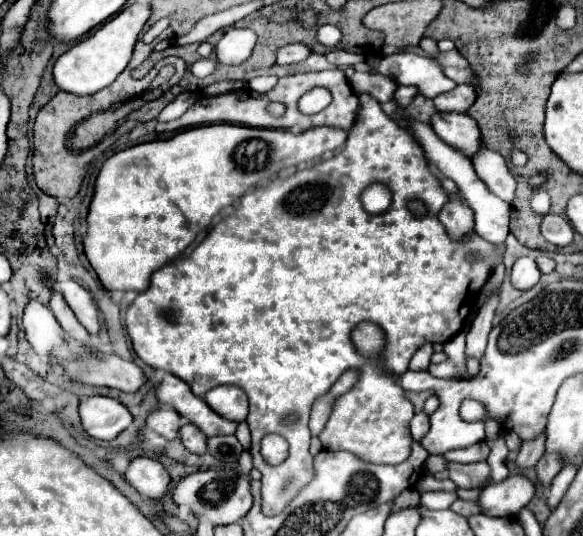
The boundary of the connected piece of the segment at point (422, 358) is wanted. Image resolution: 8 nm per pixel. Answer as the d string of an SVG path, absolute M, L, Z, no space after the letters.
M426 343L420 351L416 351L416 357L412 357L410 369L412 369L412 371L424 371L424 369L428 369L432 353L434 353L434 351L432 351L432 345Z

